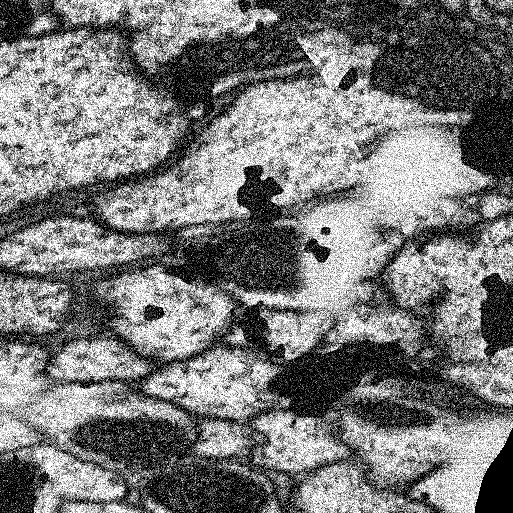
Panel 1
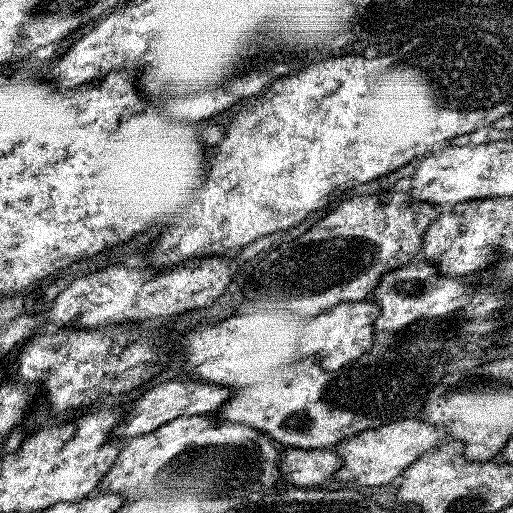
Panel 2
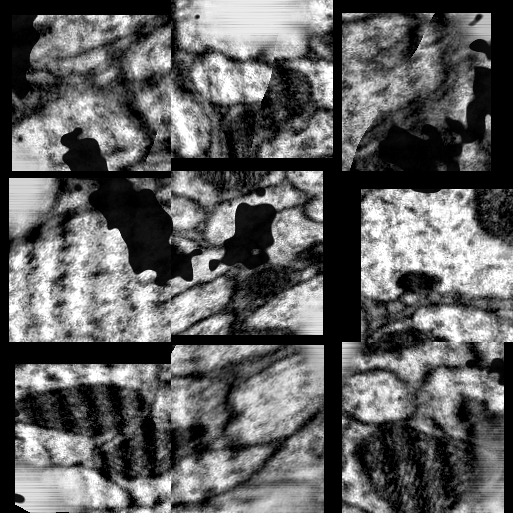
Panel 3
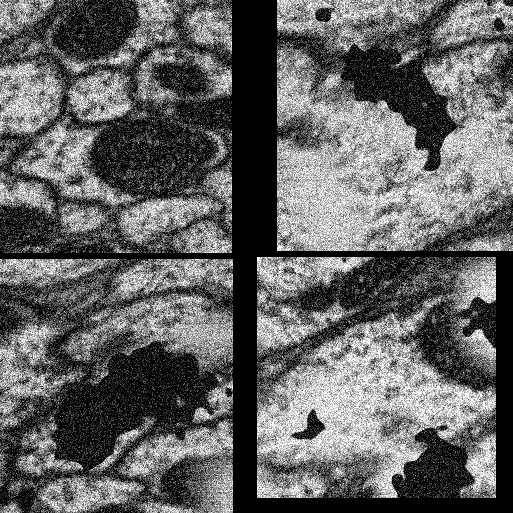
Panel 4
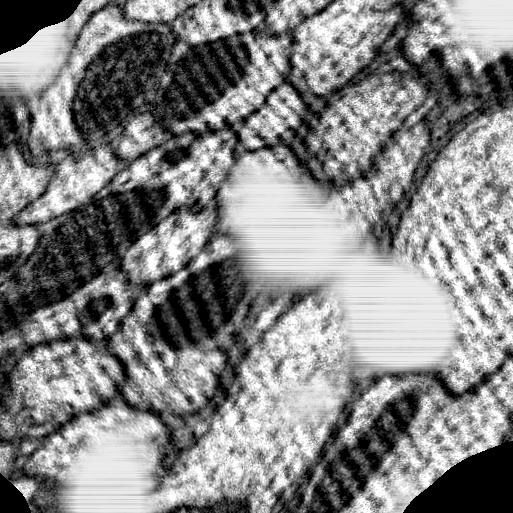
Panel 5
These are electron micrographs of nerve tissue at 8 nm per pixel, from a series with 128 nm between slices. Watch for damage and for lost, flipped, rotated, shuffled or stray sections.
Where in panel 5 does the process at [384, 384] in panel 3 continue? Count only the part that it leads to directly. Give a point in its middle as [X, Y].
[163, 249]

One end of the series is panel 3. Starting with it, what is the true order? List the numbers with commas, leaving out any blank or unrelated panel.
3, 4, 5, 2, 1

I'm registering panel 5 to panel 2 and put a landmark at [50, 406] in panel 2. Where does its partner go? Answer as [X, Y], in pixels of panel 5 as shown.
[402, 50]

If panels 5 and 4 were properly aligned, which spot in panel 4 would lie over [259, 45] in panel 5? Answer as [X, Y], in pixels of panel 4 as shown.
[130, 484]

